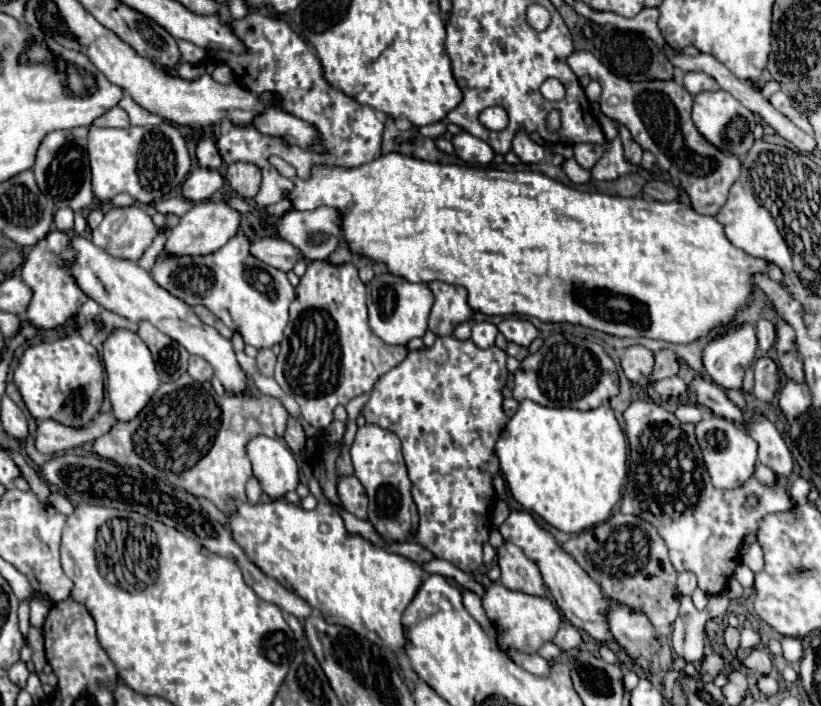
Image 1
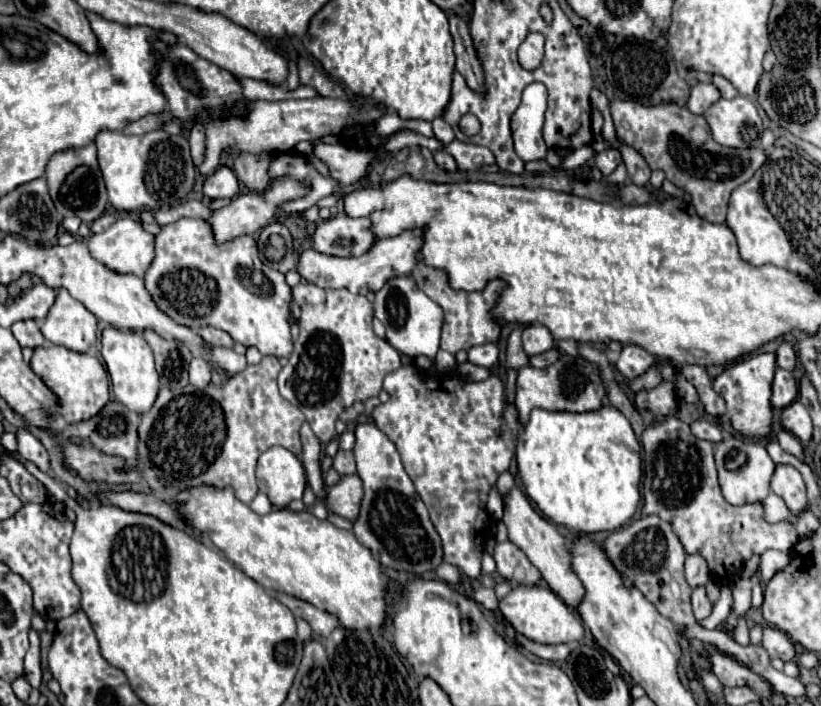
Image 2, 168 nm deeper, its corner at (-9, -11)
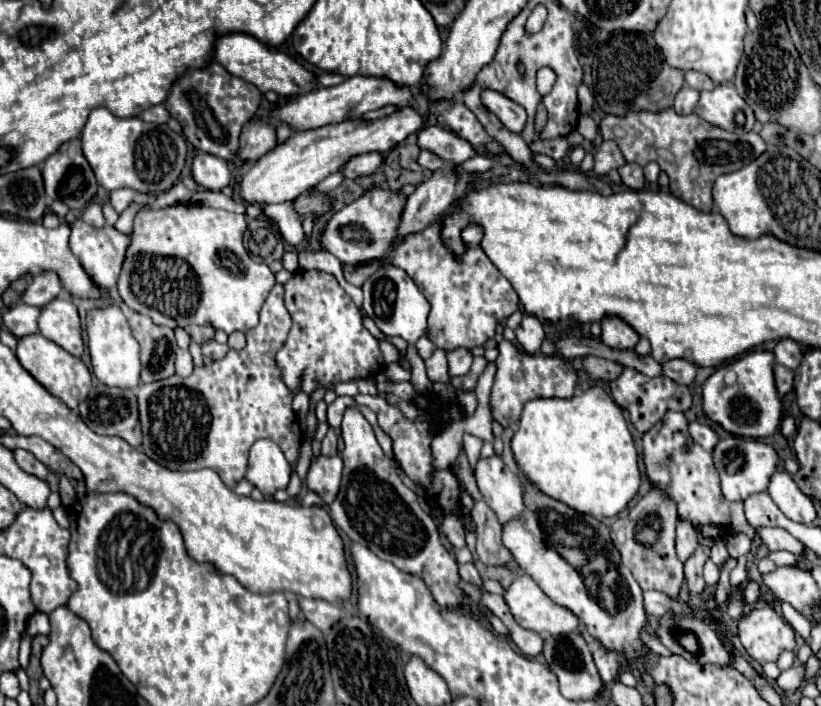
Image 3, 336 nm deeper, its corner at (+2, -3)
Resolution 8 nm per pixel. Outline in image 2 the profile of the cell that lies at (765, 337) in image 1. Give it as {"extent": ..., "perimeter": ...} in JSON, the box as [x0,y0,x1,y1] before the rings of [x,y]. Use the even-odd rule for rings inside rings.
{"extent":[775,341,797,371],"perimeter":[[[787,341],[779,343],[775,355],[777,355],[777,365],[779,367],[783,367],[787,371],[795,371],[795,367],[797,367],[797,353],[795,353],[795,349]]]}

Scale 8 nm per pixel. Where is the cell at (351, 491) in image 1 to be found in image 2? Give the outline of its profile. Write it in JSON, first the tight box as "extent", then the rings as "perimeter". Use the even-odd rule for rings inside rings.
{"extent":[327,475,363,521],"perimeter":[[[359,475],[341,477],[341,481],[333,485],[327,495],[327,507],[349,521],[355,521],[359,517],[361,501],[363,501],[363,483]]]}

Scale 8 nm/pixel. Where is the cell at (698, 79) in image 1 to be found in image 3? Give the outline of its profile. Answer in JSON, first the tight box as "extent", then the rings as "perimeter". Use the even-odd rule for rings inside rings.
{"extent":[674,87,698,115],"perimeter":[[[682,87],[674,99],[674,109],[678,115],[688,115],[698,103],[698,91],[692,87]]]}

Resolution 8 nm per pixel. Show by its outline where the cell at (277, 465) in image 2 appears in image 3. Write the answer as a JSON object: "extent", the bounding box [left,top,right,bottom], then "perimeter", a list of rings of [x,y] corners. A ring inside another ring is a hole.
{"extent":[246,439,292,495],"perimeter":[[[258,439],[248,457],[246,479],[258,487],[264,495],[272,495],[278,489],[286,489],[292,467],[286,461],[282,449],[270,439]]]}

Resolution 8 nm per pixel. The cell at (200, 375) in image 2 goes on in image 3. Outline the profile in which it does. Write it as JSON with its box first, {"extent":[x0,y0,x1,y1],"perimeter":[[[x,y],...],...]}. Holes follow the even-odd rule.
{"extent":[176,349,194,377],"perimeter":[[[184,349],[176,351],[176,375],[180,377],[188,377],[192,373],[194,365],[192,365],[192,355]]]}

